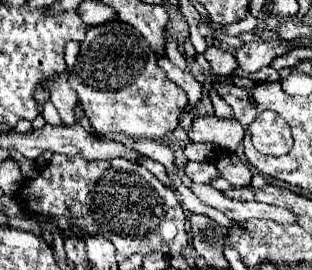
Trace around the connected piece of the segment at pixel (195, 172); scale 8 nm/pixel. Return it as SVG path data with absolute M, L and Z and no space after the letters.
M189 161L189 163L185 163L183 173L187 179L191 179L195 183L209 183L213 177L219 177L219 173L211 161L203 161L203 163Z

